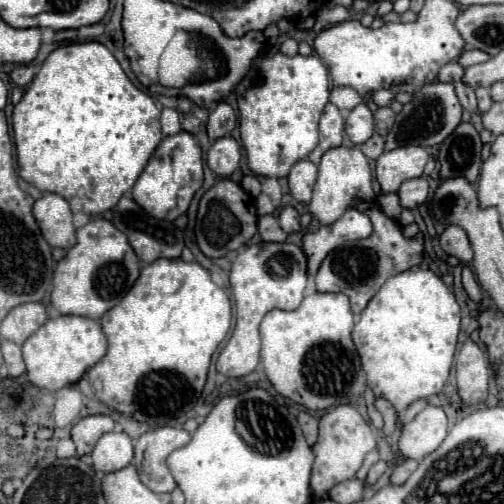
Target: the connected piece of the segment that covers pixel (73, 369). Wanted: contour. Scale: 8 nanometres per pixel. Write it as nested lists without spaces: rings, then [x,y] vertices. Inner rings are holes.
[[[60,315],[48,319],[44,327],[32,333],[22,345],[22,357],[26,363],[26,375],[32,385],[58,391],[60,387],[76,383],[92,365],[96,365],[106,353],[106,337],[98,319]]]

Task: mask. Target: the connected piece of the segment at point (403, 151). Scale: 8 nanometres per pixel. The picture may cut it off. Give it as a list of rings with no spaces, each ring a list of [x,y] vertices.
[[[406,145],[386,151],[376,161],[376,179],[382,193],[396,193],[404,179],[420,177],[428,161],[428,151],[418,145]]]

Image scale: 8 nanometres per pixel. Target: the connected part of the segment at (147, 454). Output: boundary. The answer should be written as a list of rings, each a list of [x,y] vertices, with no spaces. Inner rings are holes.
[[[160,427],[138,439],[134,447],[134,465],[146,487],[152,487],[156,493],[172,493],[176,481],[164,461],[174,449],[184,447],[188,441],[190,435],[178,427]]]

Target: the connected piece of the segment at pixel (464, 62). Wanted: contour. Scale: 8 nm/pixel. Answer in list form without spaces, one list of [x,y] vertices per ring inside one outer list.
[[[468,49],[468,51],[464,51],[464,53],[460,55],[458,63],[460,63],[462,67],[470,67],[470,65],[476,65],[476,63],[484,63],[484,61],[488,61],[488,59],[490,59],[490,55],[484,55],[484,51]]]

